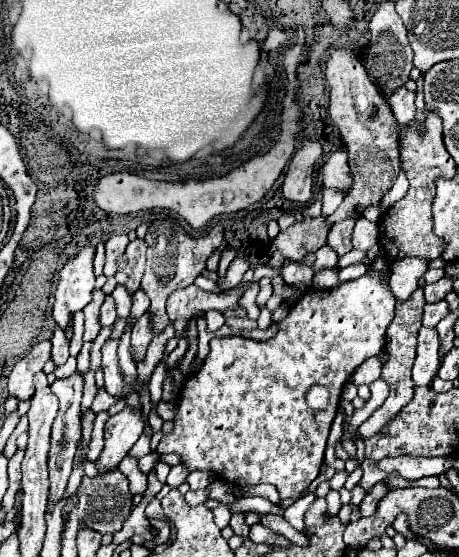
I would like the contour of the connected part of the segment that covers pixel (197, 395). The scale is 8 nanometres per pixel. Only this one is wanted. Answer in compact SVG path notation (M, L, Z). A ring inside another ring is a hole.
M377 257L369 271L365 275L361 275L359 279L351 279L351 281L345 281L345 283L339 283L331 289L309 289L297 303L293 303L293 307L289 309L289 315L279 323L279 333L275 337L271 337L269 341L253 341L253 339L245 339L245 337L239 337L239 335L231 335L231 337L221 337L221 339L211 339L211 353L207 355L207 361L203 363L203 367L193 373L191 377L187 377L187 381L183 383L181 387L181 393L179 393L179 401L177 401L177 415L175 415L175 429L173 433L169 435L163 435L163 439L159 441L157 445L157 453L175 453L181 457L181 463L189 469L189 471L211 471L215 475L219 475L221 479L229 481L229 483L235 483L235 485L259 485L259 483L271 483L277 487L281 499L291 499L291 497L299 497L303 495L309 485L313 483L313 479L319 475L319 469L323 465L323 455L325 455L325 445L327 445L327 435L329 435L329 427L335 419L335 413L337 413L337 407L339 407L339 399L341 399L341 391L343 387L347 385L349 377L355 373L355 369L369 357L377 355L383 345L385 345L385 331L389 327L389 323L393 321L393 315L395 315L395 295L391 293L389 285L387 285L387 275L389 275L389 269L387 269L387 263L383 257ZM315 383L321 383L325 387L329 387L331 391L331 399L329 399L329 405L323 409L323 411L311 411L305 403L305 393L311 385Z

